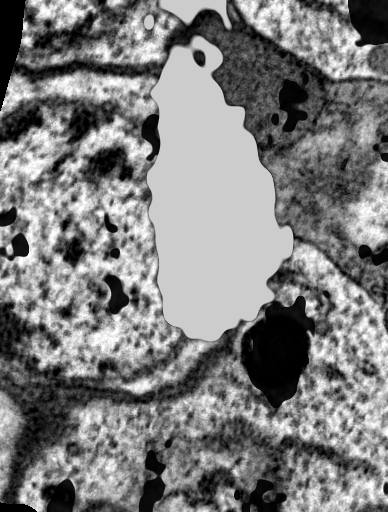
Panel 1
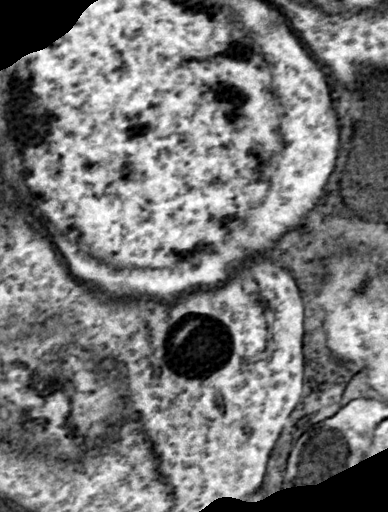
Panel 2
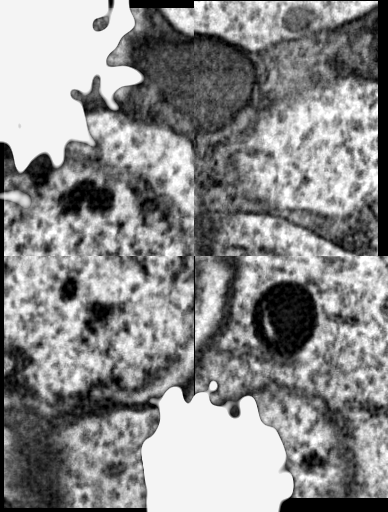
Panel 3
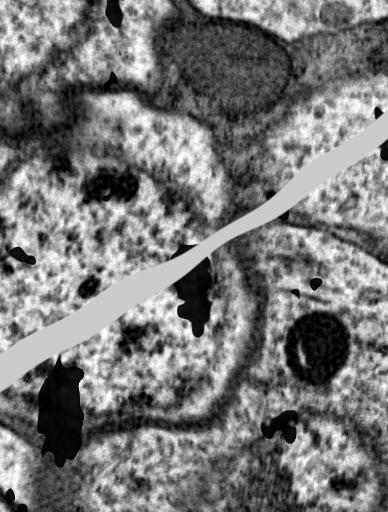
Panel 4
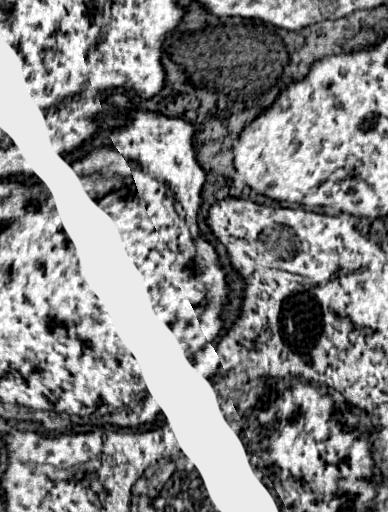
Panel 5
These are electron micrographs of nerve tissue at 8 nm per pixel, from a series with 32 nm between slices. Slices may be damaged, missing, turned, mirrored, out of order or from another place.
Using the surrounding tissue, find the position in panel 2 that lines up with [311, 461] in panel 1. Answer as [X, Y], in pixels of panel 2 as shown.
[140, 447]

